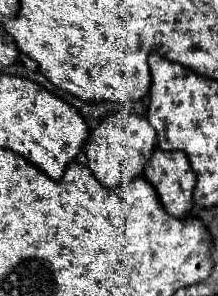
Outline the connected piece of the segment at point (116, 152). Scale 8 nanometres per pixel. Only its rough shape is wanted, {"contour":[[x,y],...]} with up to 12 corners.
{"contour":[[108,115],[92,129],[86,165],[104,187],[144,173],[156,149],[140,115]]}

